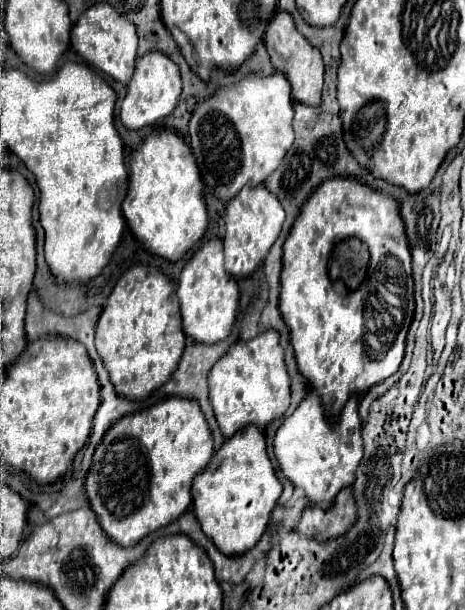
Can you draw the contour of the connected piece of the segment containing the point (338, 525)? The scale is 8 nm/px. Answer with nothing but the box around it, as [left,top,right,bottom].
[297,487,357,539]

